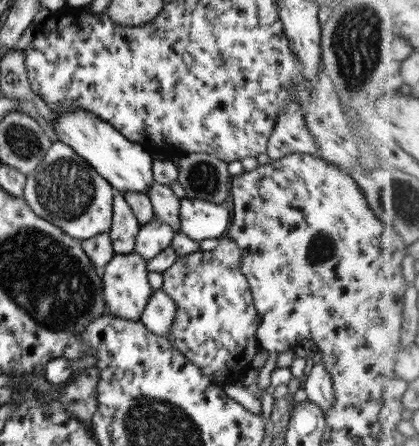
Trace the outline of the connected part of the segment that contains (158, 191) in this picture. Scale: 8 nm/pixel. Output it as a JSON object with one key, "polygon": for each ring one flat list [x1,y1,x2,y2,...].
{"polygon":[[155,181,149,186,147,195,150,197,156,218,179,232,180,197,175,195,169,185]]}

